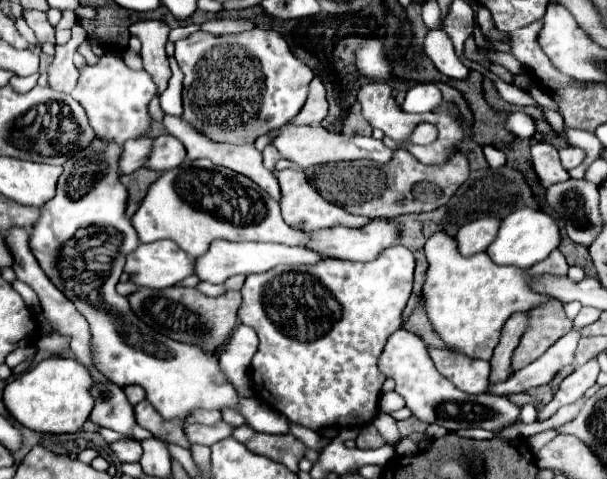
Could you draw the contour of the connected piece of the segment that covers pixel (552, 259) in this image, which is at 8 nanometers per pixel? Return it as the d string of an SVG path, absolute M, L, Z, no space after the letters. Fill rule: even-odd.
M554 250L546 260L534 264L528 270L532 276L540 276L540 274L556 274L556 276L564 276L568 272L568 264L564 260L564 256L560 254L560 250Z

